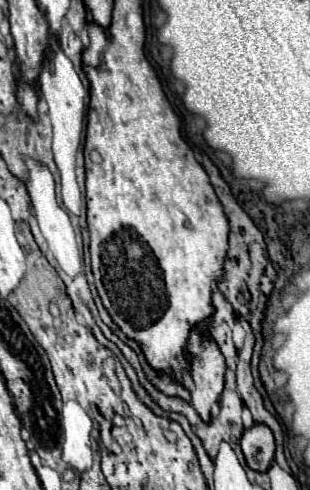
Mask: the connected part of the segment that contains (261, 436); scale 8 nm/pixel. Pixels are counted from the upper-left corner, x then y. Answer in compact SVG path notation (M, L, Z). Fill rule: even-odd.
M255 423L243 431L241 449L247 459L247 465L255 471L267 471L275 455L275 439L267 425Z

